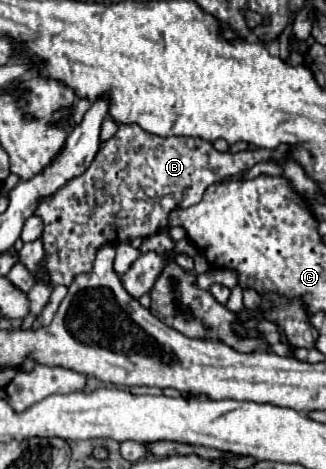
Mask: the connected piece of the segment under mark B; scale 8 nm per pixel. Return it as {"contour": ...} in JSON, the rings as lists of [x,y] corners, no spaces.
{"contour":[[[136,124],[120,126],[118,132],[108,142],[104,142],[100,146],[100,152],[96,154],[96,158],[90,164],[90,168],[82,176],[70,180],[54,196],[44,198],[40,202],[38,210],[36,210],[36,214],[44,220],[42,240],[44,240],[46,256],[48,256],[50,286],[36,284],[28,292],[32,308],[30,308],[30,314],[22,320],[20,330],[32,328],[34,318],[46,306],[54,286],[58,286],[58,284],[70,286],[70,282],[74,280],[76,274],[92,270],[92,262],[94,262],[94,256],[96,256],[100,246],[130,242],[134,238],[146,238],[150,234],[156,234],[160,228],[166,228],[170,210],[174,210],[174,208],[188,208],[188,206],[200,202],[204,192],[206,192],[206,188],[210,184],[222,182],[222,180],[232,178],[232,176],[240,176],[240,174],[244,174],[246,170],[250,170],[258,162],[278,162],[278,164],[284,164],[288,160],[288,156],[290,156],[290,146],[288,144],[284,144],[284,146],[280,144],[274,150],[258,148],[258,150],[246,150],[246,152],[232,154],[232,152],[218,152],[218,150],[214,150],[208,140],[196,140],[196,138],[188,138],[188,136],[160,138],[160,136],[152,136],[152,134],[144,132]]]}

